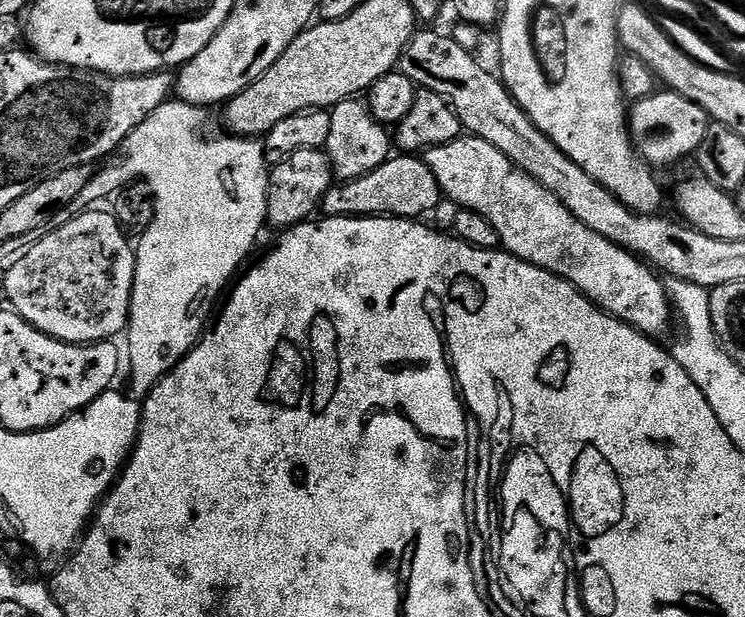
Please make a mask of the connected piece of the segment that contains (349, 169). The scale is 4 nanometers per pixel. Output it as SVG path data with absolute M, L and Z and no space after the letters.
M363 99L343 100L330 111L330 138L326 151L332 175L337 181L347 182L362 178L370 174L370 170L378 170L378 166L382 166L393 155L394 140L389 129L372 117L372 111Z

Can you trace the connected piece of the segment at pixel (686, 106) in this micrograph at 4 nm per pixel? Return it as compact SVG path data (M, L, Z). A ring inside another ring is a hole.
M657 90L652 95L635 101L631 105L628 126L632 133L632 143L636 145L641 160L649 166L672 164L675 160L691 157L702 146L710 121L706 110L682 94Z

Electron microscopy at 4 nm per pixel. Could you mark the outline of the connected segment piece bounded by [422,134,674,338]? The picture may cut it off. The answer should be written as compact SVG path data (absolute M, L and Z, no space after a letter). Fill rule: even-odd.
M464 134L459 140L429 148L423 153L422 159L426 166L430 166L441 193L447 199L452 200L459 208L482 214L482 218L486 218L486 222L490 222L490 226L498 230L503 251L570 282L591 304L613 316L615 320L636 328L644 336L660 338L667 330L668 323L671 320L673 323L674 309L668 301L665 281L649 265L614 242L602 238L602 234L594 234L594 230L582 226L582 222L578 222L578 218L574 218L574 214L570 214L570 210L566 210L566 206L562 206L562 202L558 202L558 198L550 194L550 190L546 190L534 178L530 178L530 174L514 166L514 162L510 162L510 158L502 154L502 150L494 150L490 142Z

